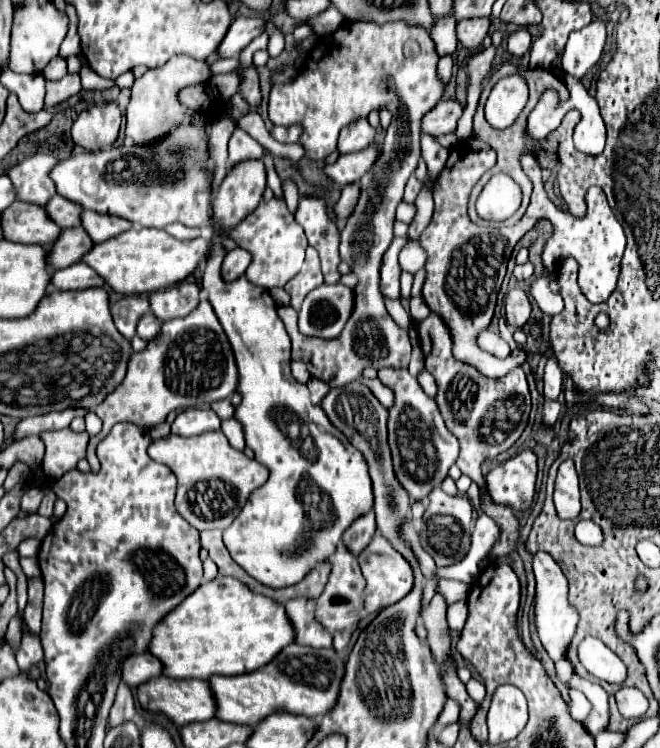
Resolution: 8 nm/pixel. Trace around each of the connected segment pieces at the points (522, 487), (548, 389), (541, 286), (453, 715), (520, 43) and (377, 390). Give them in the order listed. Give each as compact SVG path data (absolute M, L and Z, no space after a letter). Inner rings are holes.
M520 451L516 457L500 463L486 475L486 491L496 503L508 503L516 511L532 503L536 485L536 453Z
M550 353L544 369L544 395L546 399L556 399L560 395L560 385L562 385L562 369L556 361L556 355Z
M542 275L542 277L538 277L536 281L530 283L528 291L530 291L532 299L538 303L542 315L544 315L544 317L554 317L554 315L562 313L564 301L562 301L562 297L560 297L558 293L554 293L554 291L550 289L550 285L548 285L548 283L550 283L550 277L548 277L548 275Z
M448 699L446 701L446 705L444 705L444 711L440 713L440 717L438 717L438 727L446 727L446 725L450 725L450 723L454 723L456 719L458 719L458 713L460 713L460 707L452 701L452 699Z
M520 29L516 33L510 33L508 37L508 51L514 55L514 57L524 57L528 53L528 45L532 45L532 39L530 39L530 33L526 29Z
M360 379L362 383L366 383L372 391L374 391L374 397L384 405L384 407L390 407L392 405L392 391L388 387L384 387L382 383L378 383L378 379Z

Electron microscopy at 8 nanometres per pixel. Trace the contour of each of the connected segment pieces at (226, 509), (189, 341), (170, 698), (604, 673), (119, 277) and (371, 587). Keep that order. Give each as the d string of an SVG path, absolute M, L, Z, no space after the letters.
M206 431L196 437L170 433L148 447L148 455L168 465L178 477L176 511L198 531L226 529L240 513L248 495L268 481L268 469L242 451L232 449L222 431Z
M202 299L188 317L166 321L160 335L150 339L144 351L130 357L126 379L122 379L122 383L94 409L104 425L102 431L96 437L90 437L88 443L86 459L92 471L100 469L96 445L110 433L116 423L128 421L150 429L162 423L172 409L196 407L230 397L236 391L236 385L238 371L228 337L214 309L210 307L210 301Z
M170 677L150 679L136 689L136 699L144 711L160 713L178 727L192 721L208 721L214 717L214 697L210 693L208 681L200 679L170 679Z
M586 637L578 645L580 663L586 667L590 675L608 683L622 683L626 679L624 663L600 641L594 637Z
M132 227L130 231L124 231L114 239L96 243L82 257L82 263L92 267L114 293L144 295L184 281L208 257L208 251L210 241L206 239L178 241L162 229Z
M374 535L372 543L360 553L358 557L358 563L360 563L360 569L362 569L362 575L366 579L366 591L364 591L364 611L366 613L378 613L380 609L400 601L410 589L412 589L412 583L414 583L414 575L412 575L412 569L410 565L406 563L406 559L394 551L390 547L390 543L380 537L380 535Z

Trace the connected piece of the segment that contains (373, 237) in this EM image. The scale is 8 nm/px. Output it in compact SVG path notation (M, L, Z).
M350 21L348 27L340 27L336 33L318 37L314 49L304 59L298 75L288 83L278 83L270 91L270 105L268 105L268 119L274 125L300 125L302 135L298 143L304 147L306 157L312 161L322 161L336 149L336 139L346 123L354 119L368 117L374 109L388 109L392 113L392 123L386 133L386 155L380 155L380 169L366 173L360 179L360 199L356 203L354 213L348 217L342 233L340 233L340 259L352 267L352 273L358 277L358 285L354 291L354 311L344 327L344 331L336 339L318 339L318 337L302 337L296 325L296 311L292 307L278 307L278 315L286 325L286 331L292 339L292 361L302 361L308 365L312 377L324 379L332 389L342 387L362 375L366 367L408 367L410 361L410 339L408 333L402 331L384 307L384 297L380 293L380 263L384 251L392 243L392 225L394 225L394 211L402 201L404 185L408 177L414 173L420 161L420 119L426 111L430 111L442 97L444 87L436 79L436 63L438 55L434 51L434 43L428 37L426 29L418 29L406 21L392 21L384 25L376 25L370 21Z

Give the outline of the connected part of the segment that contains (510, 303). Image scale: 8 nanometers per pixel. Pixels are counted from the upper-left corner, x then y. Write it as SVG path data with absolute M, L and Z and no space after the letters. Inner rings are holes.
M510 289L504 299L505 318L514 327L524 325L530 318L528 295L522 289Z

